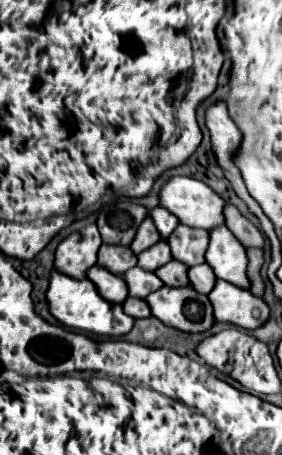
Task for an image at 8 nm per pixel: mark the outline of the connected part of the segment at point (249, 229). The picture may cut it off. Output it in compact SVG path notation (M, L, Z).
M233 204L225 206L225 218L227 218L227 228L235 234L235 238L245 246L245 248L263 248L265 240L259 228L255 228Z

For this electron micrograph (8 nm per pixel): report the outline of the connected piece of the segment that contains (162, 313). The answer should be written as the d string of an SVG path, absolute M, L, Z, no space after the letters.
M191 286L185 288L159 288L145 298L153 316L165 326L181 332L205 332L213 326L215 316L207 296L195 292Z

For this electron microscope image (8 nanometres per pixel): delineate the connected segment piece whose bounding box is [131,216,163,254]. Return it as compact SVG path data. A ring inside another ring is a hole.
M147 216L147 218L143 220L143 224L139 226L139 230L137 230L137 236L135 236L133 244L131 244L131 250L133 250L135 254L139 254L139 252L151 248L153 244L157 244L159 240L163 240L163 238L159 236L159 230L155 228L153 220Z

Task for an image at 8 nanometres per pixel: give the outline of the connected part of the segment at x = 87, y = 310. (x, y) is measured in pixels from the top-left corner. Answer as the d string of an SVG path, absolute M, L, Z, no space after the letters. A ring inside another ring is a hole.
M57 270L51 272L49 288L47 288L47 302L51 314L67 328L99 334L99 336L123 336L133 328L133 318L123 312L121 304L111 304L103 300L91 280L73 280Z

